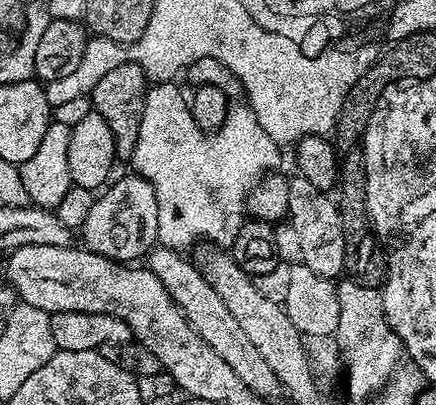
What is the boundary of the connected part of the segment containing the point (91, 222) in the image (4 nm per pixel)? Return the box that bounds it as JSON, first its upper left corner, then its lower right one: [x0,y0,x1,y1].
[81,173,159,264]

